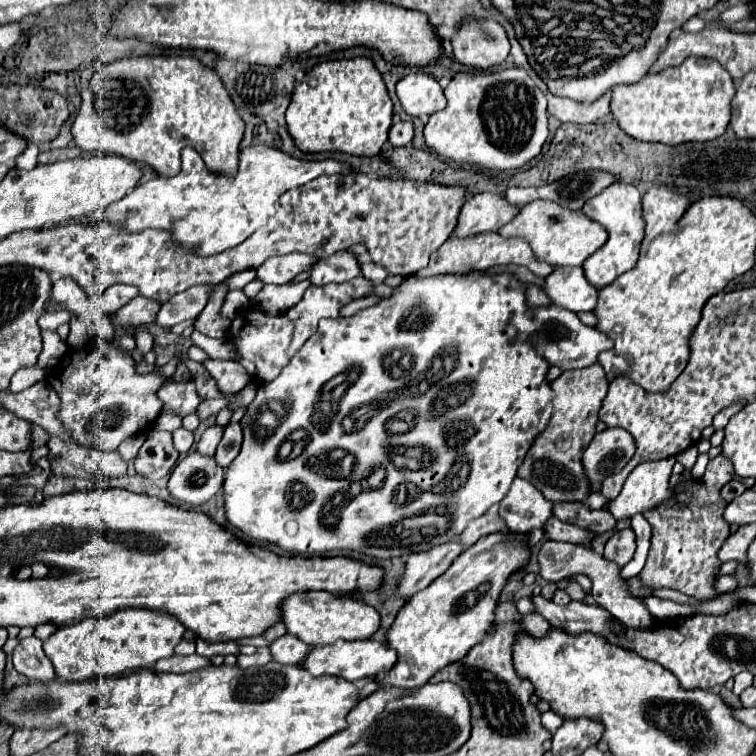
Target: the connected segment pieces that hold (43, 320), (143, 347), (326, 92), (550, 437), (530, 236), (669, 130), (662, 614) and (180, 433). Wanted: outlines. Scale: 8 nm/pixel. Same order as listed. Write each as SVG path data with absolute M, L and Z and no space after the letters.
M44 312L40 318L38 318L38 324L42 330L50 330L50 332L56 332L58 326L70 322L72 314L70 312Z
M142 330L142 332L136 336L136 350L138 350L140 354L146 354L148 350L152 350L152 336L150 336L146 330Z
M370 58L316 64L294 88L286 110L288 132L302 152L346 152L378 156L392 126L392 100Z
M596 362L582 370L562 372L550 382L554 392L554 412L544 432L536 436L524 462L518 468L518 476L532 482L552 502L582 502L590 484L582 470L582 452L596 434L598 412L608 392L608 378L602 366Z
M534 200L530 204L526 204L524 208L520 208L520 212L516 214L516 218L512 222L508 222L506 226L502 226L498 230L500 236L504 238L522 238L530 244L534 256L540 262L552 264L552 266L582 266L582 262L594 254L608 238L606 230L586 218L580 212L574 210L566 210L550 200Z
M690 56L680 66L668 66L658 74L646 74L636 84L612 88L612 114L620 128L636 140L662 144L708 142L726 130L734 92L734 82L718 60Z
M656 596L642 598L642 602L644 602L644 606L648 608L648 612L650 612L654 618L660 620L660 622L694 614L694 610L690 610L690 606L682 606L682 604L678 604L678 602L662 600L662 598L656 598Z
M178 428L174 432L174 448L180 452L180 454L188 454L190 448L194 444L194 436L192 432L188 432L186 428Z

